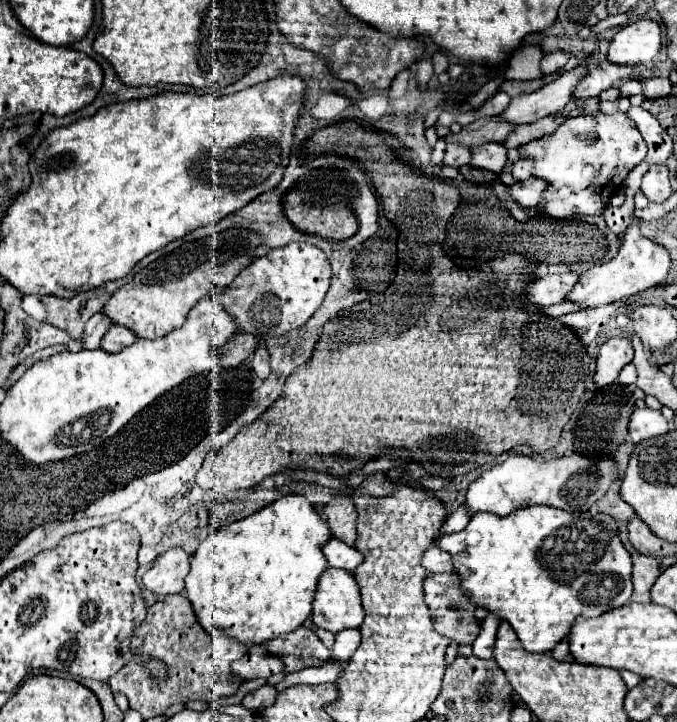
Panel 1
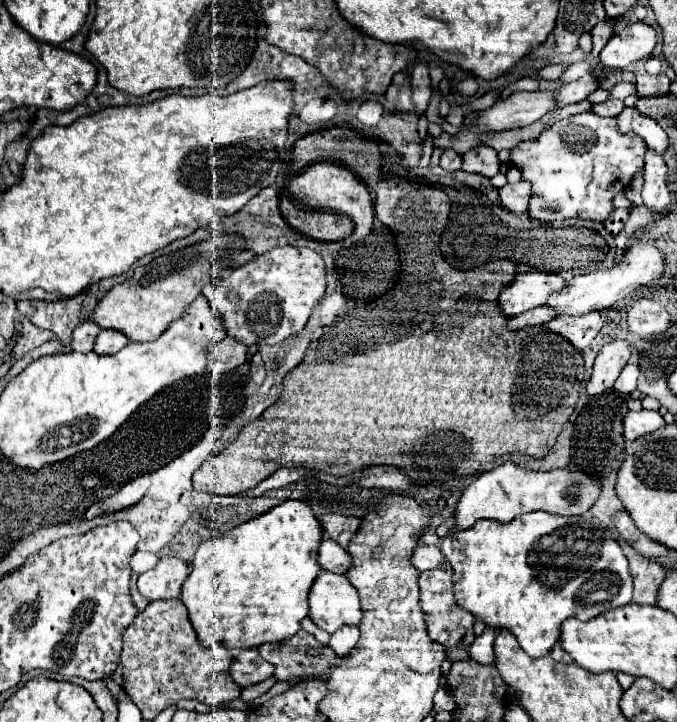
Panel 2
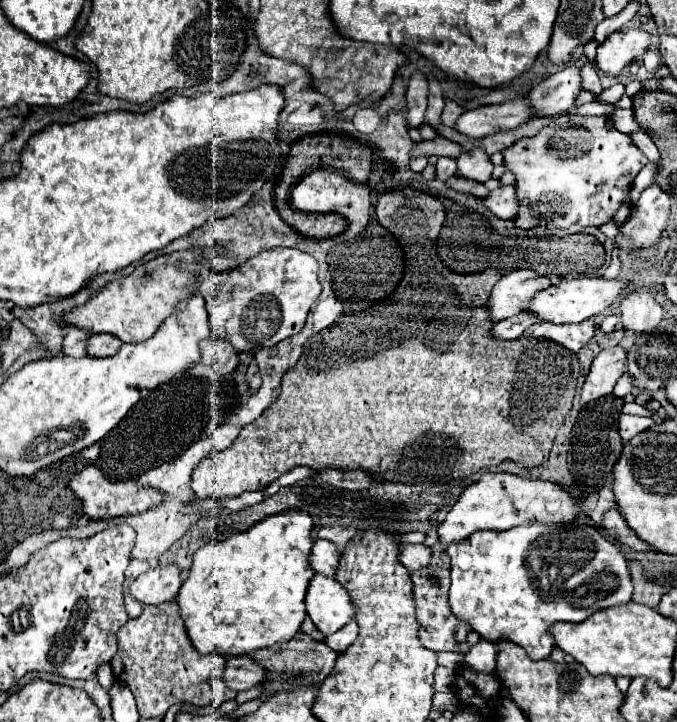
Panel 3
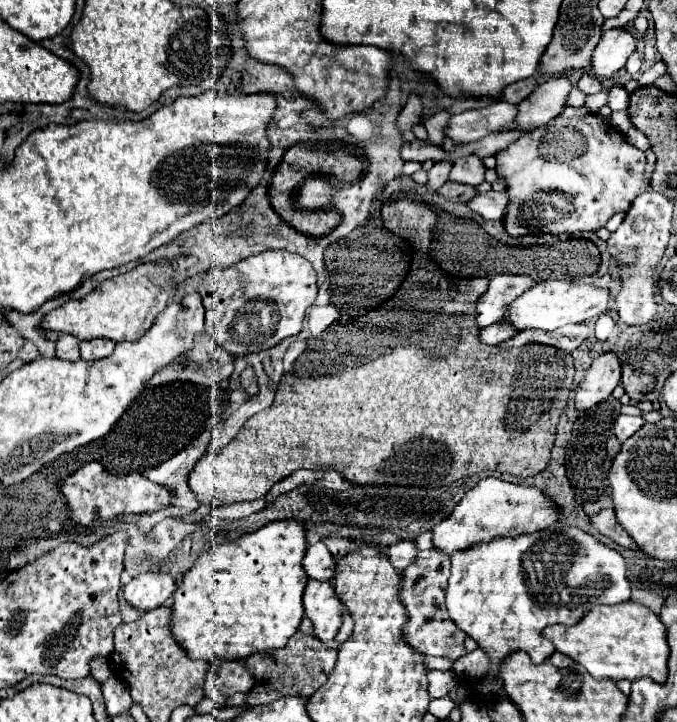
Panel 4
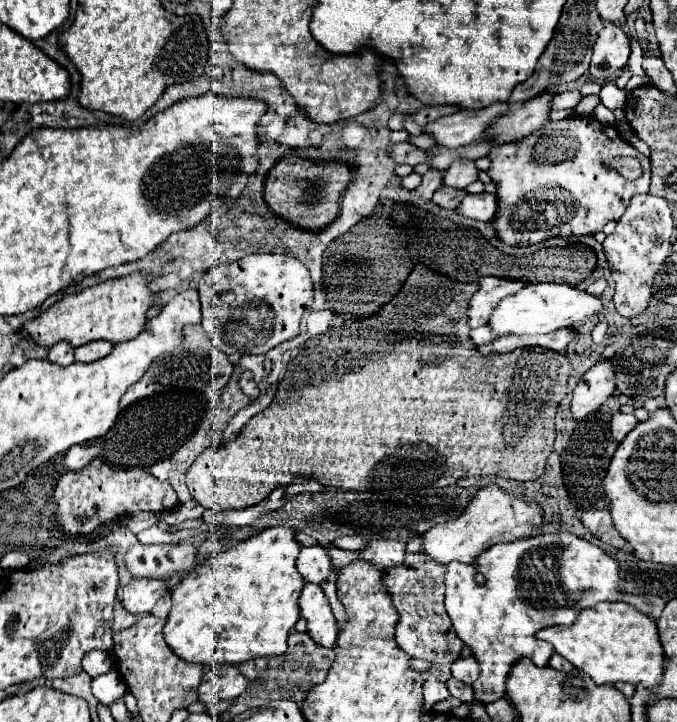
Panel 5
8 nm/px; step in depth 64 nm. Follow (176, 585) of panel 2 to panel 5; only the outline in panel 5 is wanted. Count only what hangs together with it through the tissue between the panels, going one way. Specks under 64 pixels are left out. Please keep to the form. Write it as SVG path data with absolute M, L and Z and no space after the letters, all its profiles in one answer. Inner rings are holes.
M132 580L122 588L122 606L128 614L148 614L164 594L168 594L166 582Z

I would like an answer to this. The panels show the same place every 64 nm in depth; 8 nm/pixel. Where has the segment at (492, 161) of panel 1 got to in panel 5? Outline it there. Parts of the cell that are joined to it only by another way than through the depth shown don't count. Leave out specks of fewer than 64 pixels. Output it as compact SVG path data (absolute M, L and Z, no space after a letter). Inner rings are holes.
M454 160L448 170L444 170L442 186L452 188L466 188L468 184L478 180L478 168L472 160Z

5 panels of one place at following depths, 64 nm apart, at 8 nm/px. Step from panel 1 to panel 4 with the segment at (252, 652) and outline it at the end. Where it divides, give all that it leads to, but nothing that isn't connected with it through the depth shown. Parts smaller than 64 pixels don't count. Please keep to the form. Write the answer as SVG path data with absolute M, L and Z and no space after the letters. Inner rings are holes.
M222 662L214 670L214 676L214 688L218 688L226 696L232 696L236 692L248 692L254 684L254 678L250 678L250 672L246 670L244 662Z

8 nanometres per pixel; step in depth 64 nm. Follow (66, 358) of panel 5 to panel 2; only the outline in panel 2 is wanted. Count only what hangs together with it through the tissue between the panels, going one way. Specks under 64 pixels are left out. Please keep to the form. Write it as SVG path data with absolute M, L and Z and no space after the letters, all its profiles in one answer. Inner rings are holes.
M82 322L78 328L74 328L72 340L70 340L70 348L72 352L90 352L94 346L94 338L98 336L98 328L92 322Z

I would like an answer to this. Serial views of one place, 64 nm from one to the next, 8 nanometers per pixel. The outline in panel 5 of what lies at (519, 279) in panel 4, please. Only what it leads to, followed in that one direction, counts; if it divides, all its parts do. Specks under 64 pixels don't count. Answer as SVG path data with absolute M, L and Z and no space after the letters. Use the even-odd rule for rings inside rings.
M490 276L482 278L480 288L474 292L466 308L466 318L470 328L486 326L486 318L490 316L490 310L494 310L494 306L502 298L518 292L520 286L526 286L526 282L514 282L508 278L490 278Z

